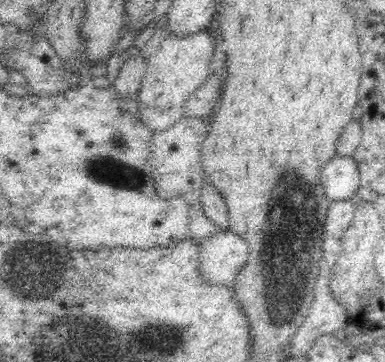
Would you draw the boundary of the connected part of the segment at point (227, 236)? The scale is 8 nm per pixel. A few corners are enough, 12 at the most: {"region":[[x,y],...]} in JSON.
{"region":[[230,229],[202,239],[200,278],[231,285],[248,244]]}

